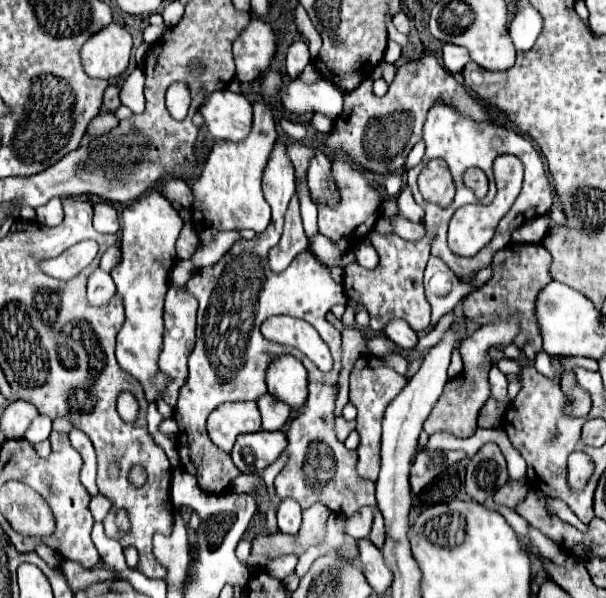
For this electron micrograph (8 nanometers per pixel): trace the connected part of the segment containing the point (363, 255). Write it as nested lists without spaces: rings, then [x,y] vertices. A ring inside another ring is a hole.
[[[361,246],[361,248],[357,250],[357,262],[359,262],[363,268],[373,270],[373,268],[379,264],[379,256],[377,256],[377,252],[375,252],[373,246]]]

